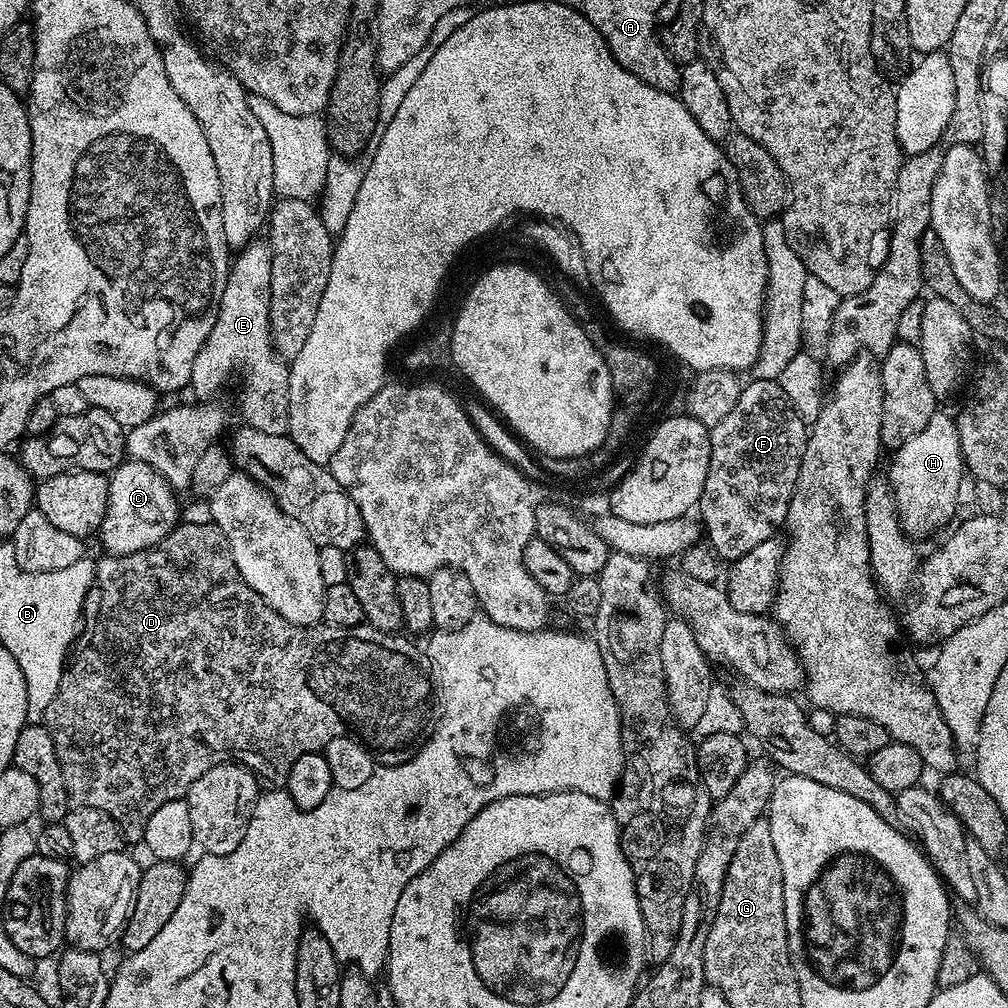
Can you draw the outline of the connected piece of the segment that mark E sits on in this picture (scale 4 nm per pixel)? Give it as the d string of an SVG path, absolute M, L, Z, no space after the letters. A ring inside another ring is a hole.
M253 242L235 253L226 278L226 286L222 290L222 302L218 306L218 318L214 318L214 330L210 330L210 338L198 350L198 358L194 358L194 370L190 370L188 383L192 384L200 402L208 402L220 392L220 387L235 372L244 372L244 385L240 388L240 412L244 415L243 423L250 428L266 430L266 434L285 435L288 431L288 407L290 406L290 382L288 381L289 365L276 353L272 344L270 330L270 262L272 251L267 243Z

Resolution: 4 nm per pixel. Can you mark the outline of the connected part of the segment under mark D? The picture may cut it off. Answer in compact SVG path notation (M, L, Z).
M177 523L171 534L153 548L125 556L104 554L101 560L95 561L96 577L84 599L82 623L74 641L74 649L54 700L42 710L42 723L54 738L54 750L62 766L62 778L66 778L69 801L81 808L93 808L110 814L128 842L143 841L150 814L154 814L158 806L166 806L166 802L185 799L190 786L202 778L206 770L219 764L242 764L255 774L257 781L264 783L265 780L269 789L283 789L288 782L290 766L294 766L294 758L316 752L316 744L308 744L308 740L312 740L312 736L308 736L308 704L312 704L312 688L316 688L316 692L324 688L320 696L328 696L328 700L332 700L332 708L336 708L336 712L340 712L340 716L344 716L344 720L348 720L348 724L355 729L353 736L376 754L396 752L406 747L419 734L424 715L428 712L428 699L434 696L433 681L425 669L424 672L420 669L416 661L416 648L407 640L407 635L380 632L367 623L359 624L357 628L338 628L321 622L310 628L300 628L286 622L286 618L275 612L242 578L242 574L238 574L234 554L230 554L230 542L226 542L226 534L222 534L217 524L184 523Z

